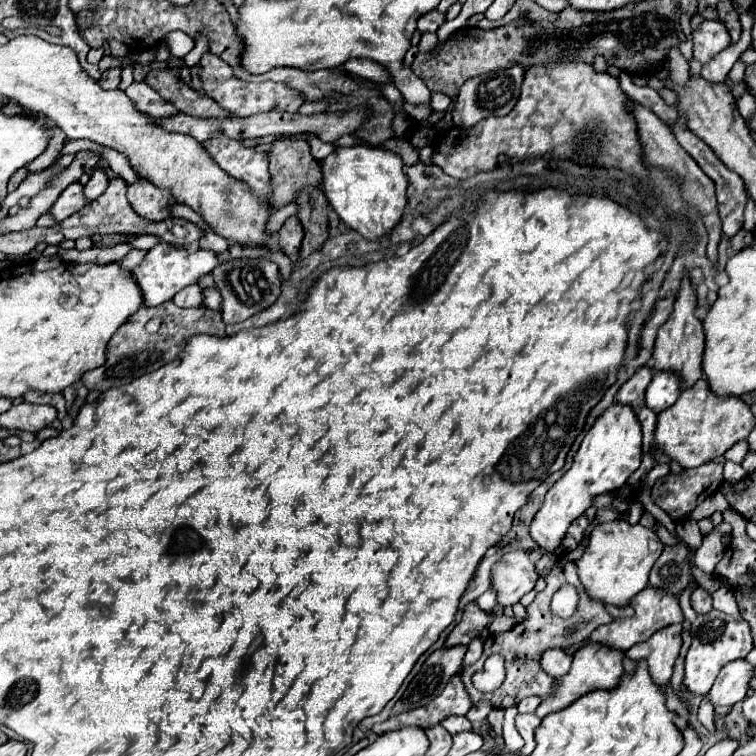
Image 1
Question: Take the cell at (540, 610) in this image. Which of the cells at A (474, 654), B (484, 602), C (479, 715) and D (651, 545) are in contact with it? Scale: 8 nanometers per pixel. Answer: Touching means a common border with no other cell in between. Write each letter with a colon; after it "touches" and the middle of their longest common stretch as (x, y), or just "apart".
A: touches (478, 660)
B: apart
C: touches (484, 699)
D: touches (584, 588)

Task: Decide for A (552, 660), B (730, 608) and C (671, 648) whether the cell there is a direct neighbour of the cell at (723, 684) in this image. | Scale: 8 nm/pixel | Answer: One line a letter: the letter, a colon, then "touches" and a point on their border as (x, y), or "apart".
A: apart
B: apart
C: apart

